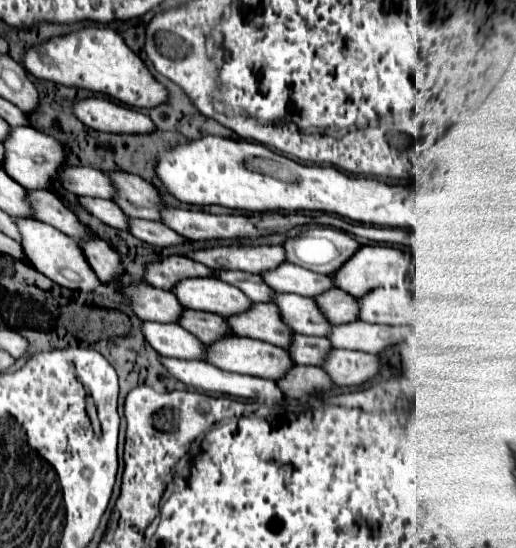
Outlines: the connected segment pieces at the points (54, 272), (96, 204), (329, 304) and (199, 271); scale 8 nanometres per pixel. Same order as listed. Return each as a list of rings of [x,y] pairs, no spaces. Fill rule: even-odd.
[[[14,217],[14,223],[16,223],[20,237],[22,237],[20,243],[22,243],[22,251],[26,255],[26,261],[36,271],[44,273],[48,279],[52,279],[54,283],[68,287],[68,289],[82,289],[82,291],[96,291],[98,289],[100,281],[94,275],[94,271],[90,269],[90,265],[86,263],[86,259],[82,259],[84,255],[72,237],[64,235],[62,231],[58,231],[46,223],[30,219],[30,217],[26,217],[26,219]]]
[[[78,197],[78,203],[96,219],[102,223],[114,227],[114,229],[126,229],[126,215],[116,207],[114,201],[100,199],[100,197]]]
[[[328,289],[316,297],[312,297],[318,309],[322,309],[324,317],[332,323],[348,323],[358,319],[358,305],[354,303],[356,297],[338,291],[338,289]]]
[[[170,255],[160,261],[152,261],[146,265],[144,279],[150,285],[170,289],[170,285],[186,279],[186,277],[210,277],[210,269],[204,267],[202,263],[196,263],[188,257],[180,255]]]

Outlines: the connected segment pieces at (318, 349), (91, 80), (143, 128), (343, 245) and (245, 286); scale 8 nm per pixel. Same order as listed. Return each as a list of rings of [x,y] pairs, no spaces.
[[[294,335],[290,347],[286,349],[288,355],[296,365],[320,365],[322,355],[328,353],[330,343],[324,337],[306,337],[306,335]]]
[[[80,27],[68,35],[56,35],[44,43],[32,45],[22,55],[22,67],[38,79],[106,93],[132,107],[156,107],[166,101],[166,89],[110,27]]]
[[[84,97],[72,101],[72,113],[88,127],[108,133],[148,133],[154,123],[136,109],[114,103],[108,97]]]
[[[308,227],[284,241],[286,261],[310,269],[314,273],[330,275],[360,247],[348,233],[332,227]]]
[[[216,269],[214,271],[216,279],[222,279],[234,287],[238,287],[242,293],[246,293],[252,301],[264,301],[270,299],[274,295],[274,291],[270,287],[266,287],[266,283],[262,281],[260,275],[254,273],[246,273],[246,271],[226,271],[226,269]]]

